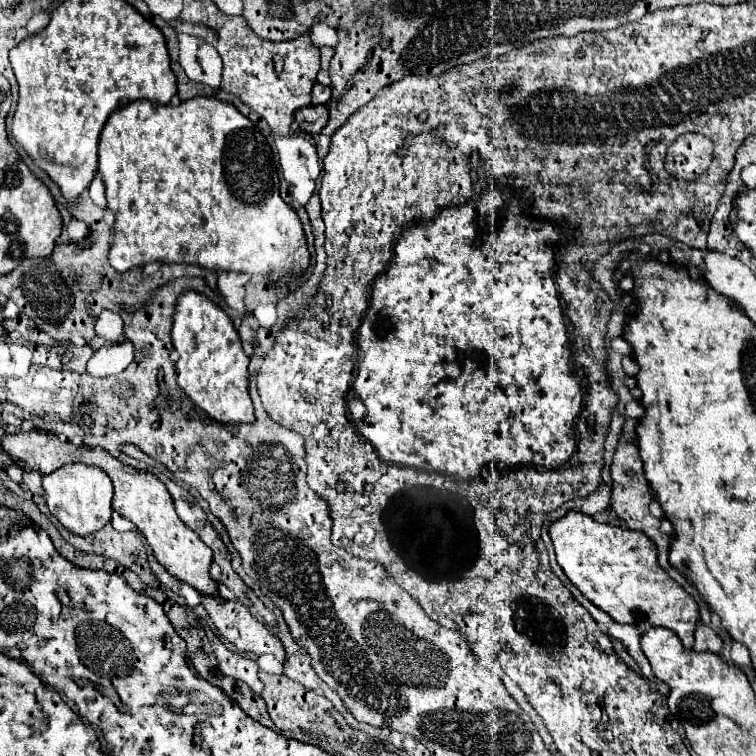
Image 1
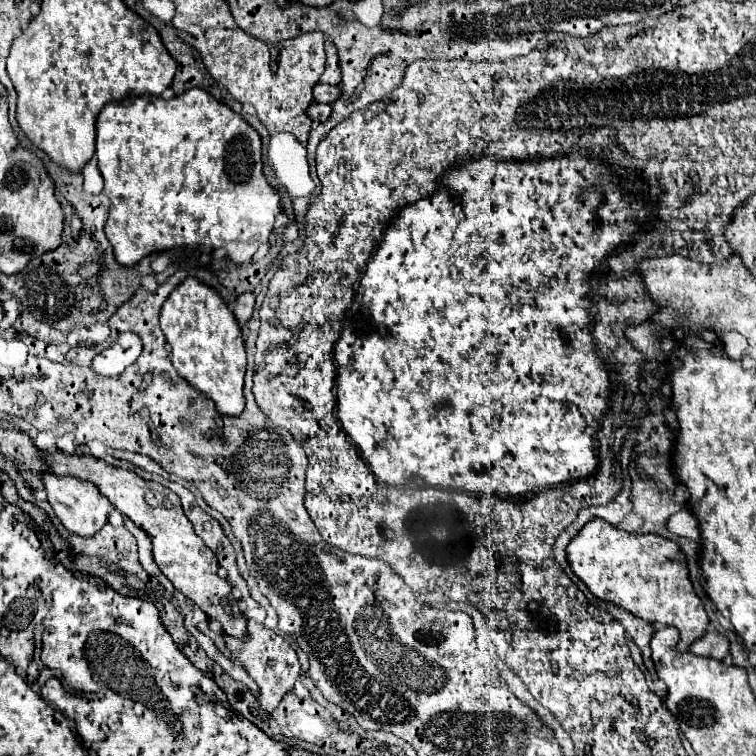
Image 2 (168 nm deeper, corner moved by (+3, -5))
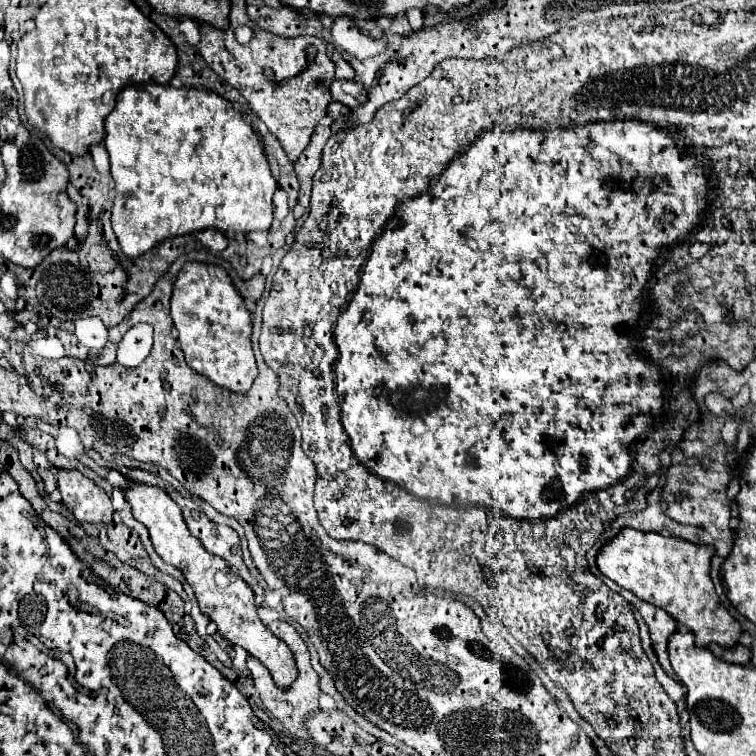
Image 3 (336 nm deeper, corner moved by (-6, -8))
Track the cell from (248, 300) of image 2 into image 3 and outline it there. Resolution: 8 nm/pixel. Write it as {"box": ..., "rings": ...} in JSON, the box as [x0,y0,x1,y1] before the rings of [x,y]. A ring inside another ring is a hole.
{"box":[239,274,265,302],"rings":[[[257,274],[251,280],[243,282],[239,292],[241,292],[243,298],[251,298],[253,302],[259,302],[259,298],[263,294],[263,286],[265,286],[265,278],[263,278],[263,274]]]}

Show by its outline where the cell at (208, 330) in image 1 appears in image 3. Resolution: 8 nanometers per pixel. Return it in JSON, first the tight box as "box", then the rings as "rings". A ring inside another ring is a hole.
{"box":[171,262,257,394],"rings":[[[187,262],[173,284],[171,318],[189,368],[235,394],[249,392],[257,376],[251,348],[251,314],[223,268]]]}

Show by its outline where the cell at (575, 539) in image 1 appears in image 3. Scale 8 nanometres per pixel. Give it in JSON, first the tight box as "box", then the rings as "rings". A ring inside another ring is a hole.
{"box":[597,528,741,648],"rings":[[[623,528],[599,550],[597,568],[605,578],[633,592],[637,598],[663,608],[677,622],[691,628],[691,632],[695,634],[695,644],[699,648],[711,644],[731,646],[737,642],[741,626],[721,606],[715,594],[713,582],[709,578],[711,556],[713,548],[709,546],[695,546],[673,536]]]}

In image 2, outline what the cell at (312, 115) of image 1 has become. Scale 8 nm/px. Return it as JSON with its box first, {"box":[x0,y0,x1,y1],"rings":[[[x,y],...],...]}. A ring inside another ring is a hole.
{"box":[308,103,332,123],"rings":[[[312,103],[312,105],[310,105],[310,111],[308,111],[308,115],[310,115],[310,119],[314,119],[316,123],[320,123],[320,121],[326,121],[326,119],[330,117],[330,111],[332,111],[332,107],[330,107],[330,105]]]}

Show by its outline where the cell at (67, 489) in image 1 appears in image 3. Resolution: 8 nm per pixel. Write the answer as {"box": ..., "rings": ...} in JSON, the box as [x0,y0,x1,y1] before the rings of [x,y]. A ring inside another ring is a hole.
{"box":[57,470,113,524],"rings":[[[59,470],[57,486],[63,494],[63,504],[75,514],[79,522],[107,524],[113,518],[111,498],[95,486],[89,478],[75,470]]]}

